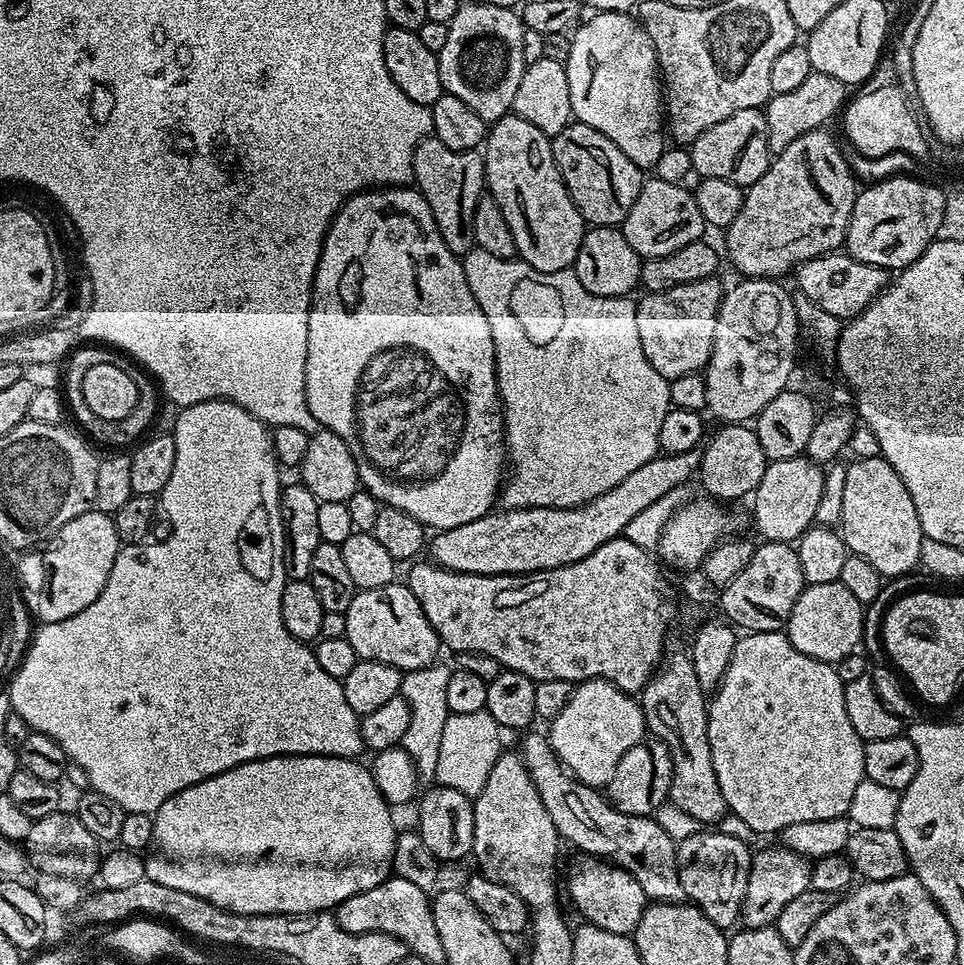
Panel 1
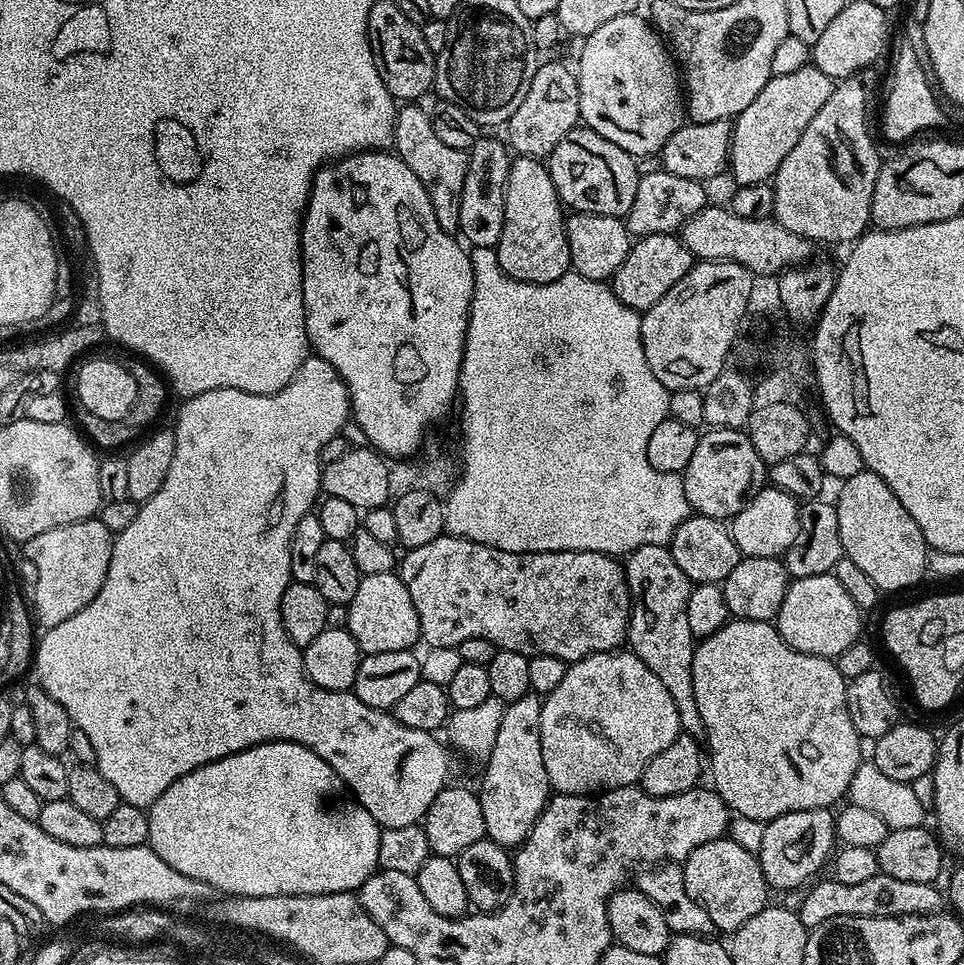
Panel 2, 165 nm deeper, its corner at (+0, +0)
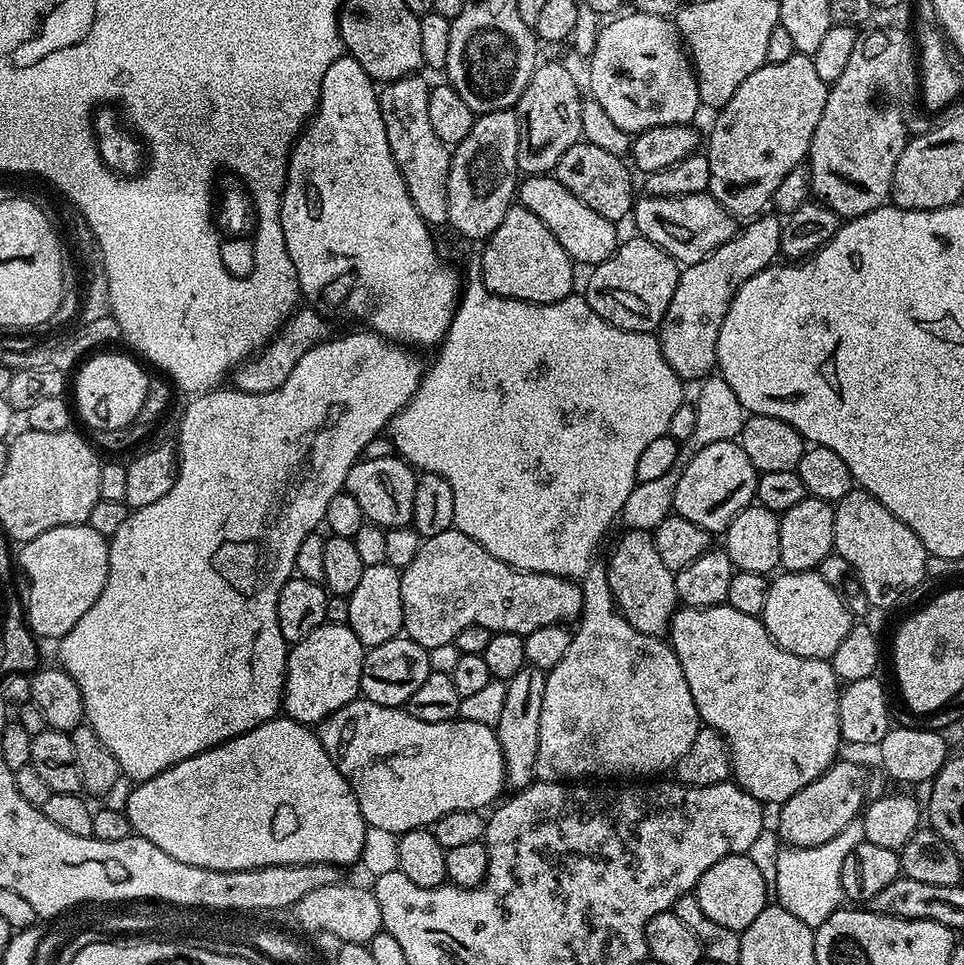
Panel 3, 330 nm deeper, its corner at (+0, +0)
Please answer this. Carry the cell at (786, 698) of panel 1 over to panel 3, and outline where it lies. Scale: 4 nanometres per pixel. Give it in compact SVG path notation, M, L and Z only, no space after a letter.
M727 602L706 606L705 608L677 607L670 625L670 643L678 662L682 662L682 674L686 674L686 682L690 682L690 692L694 694L694 704L698 706L701 721L707 727L724 736L728 743L728 751L732 753L732 776L742 790L750 793L754 799L765 806L779 806L789 800L802 786L808 786L823 774L831 764L835 764L841 755L842 741L840 723L838 722L838 702L842 691L841 681L836 679L834 670L828 660L811 660L798 654L790 654L782 646L772 641L772 635L766 630L763 619L750 614L742 614L742 610L734 610Z

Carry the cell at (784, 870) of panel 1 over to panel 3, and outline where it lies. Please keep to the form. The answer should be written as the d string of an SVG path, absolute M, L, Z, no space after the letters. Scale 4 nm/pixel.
M837 759L818 779L808 786L802 786L798 794L779 805L778 835L785 845L809 848L822 842L830 842L830 838L842 834L842 830L861 815L866 804L864 795L868 792L868 772L862 765L844 759Z

